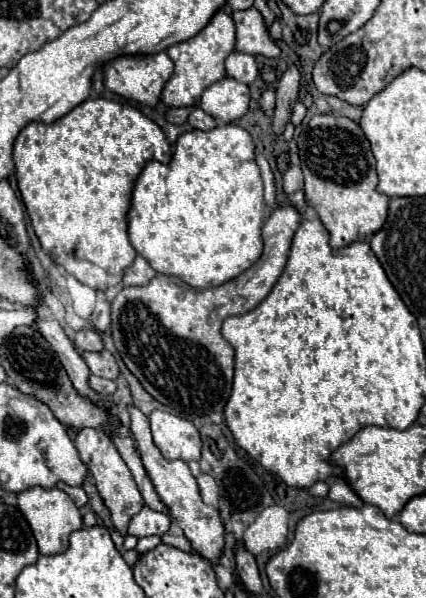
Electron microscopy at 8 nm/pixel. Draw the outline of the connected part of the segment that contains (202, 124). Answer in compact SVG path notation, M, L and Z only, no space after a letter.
M195 108L191 114L189 114L189 120L187 120L193 128L197 128L197 130L213 130L215 126L217 126L217 122L215 122L215 118L211 116L211 114L207 114L207 112L203 112L201 108Z

